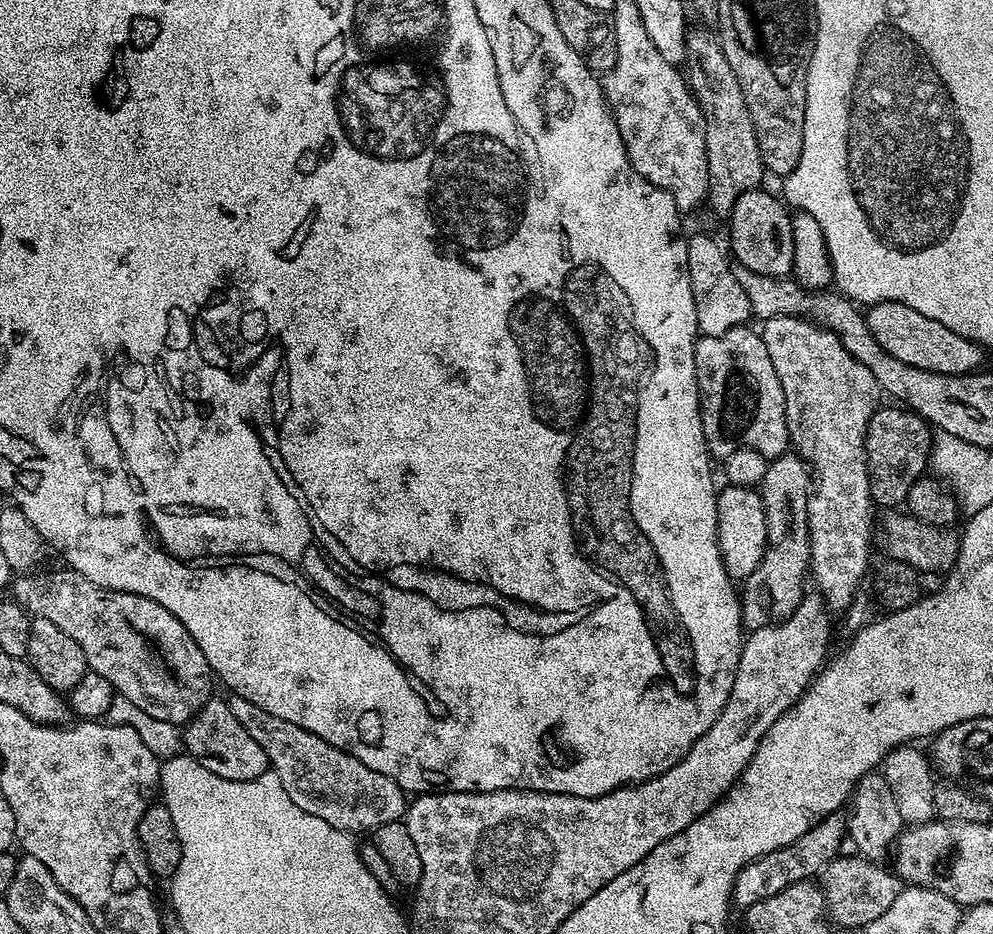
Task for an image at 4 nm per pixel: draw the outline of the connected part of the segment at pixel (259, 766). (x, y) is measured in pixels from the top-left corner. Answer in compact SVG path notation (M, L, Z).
M210 698L194 714L194 718L183 725L182 735L187 755L192 756L199 764L206 766L210 774L218 774L218 778L231 780L253 780L269 771L266 750L242 730L242 722L234 718L227 699Z

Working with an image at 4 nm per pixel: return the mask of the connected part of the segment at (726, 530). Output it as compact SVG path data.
M725 483L716 494L718 510L718 550L726 568L726 574L733 581L743 582L748 579L762 562L766 550L766 514L762 498L755 487L743 484Z

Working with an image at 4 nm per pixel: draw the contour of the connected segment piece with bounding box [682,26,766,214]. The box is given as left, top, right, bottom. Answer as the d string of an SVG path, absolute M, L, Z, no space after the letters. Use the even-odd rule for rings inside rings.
M699 27L687 29L682 68L692 96L704 115L706 158L710 170L706 204L716 212L727 214L743 192L761 187L760 179L766 176L766 169L758 150L758 138L754 138L750 110L746 110L746 98L742 98L742 86L738 86L730 62L726 62L719 35L711 27Z

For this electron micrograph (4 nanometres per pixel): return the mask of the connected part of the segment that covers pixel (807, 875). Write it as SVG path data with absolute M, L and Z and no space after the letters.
M833 814L817 820L813 828L806 830L802 838L794 838L790 846L782 846L762 858L751 860L736 876L732 887L732 904L740 907L740 910L746 910L754 906L754 902L762 902L762 898L774 898L774 894L786 890L786 886L794 886L794 882L812 880L823 872L831 860L836 859L843 840L846 840L846 836L839 815Z

